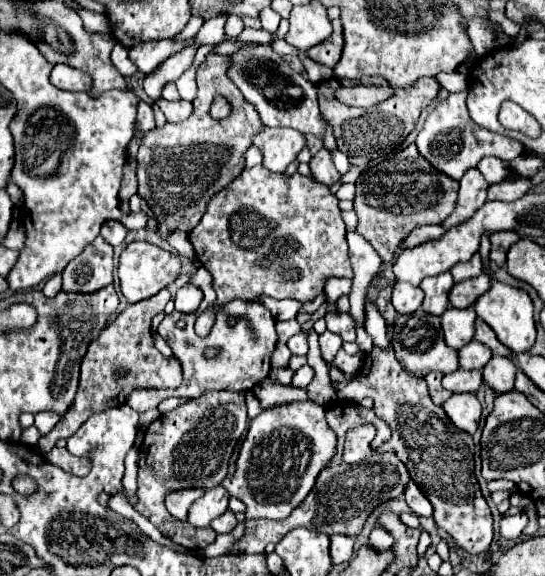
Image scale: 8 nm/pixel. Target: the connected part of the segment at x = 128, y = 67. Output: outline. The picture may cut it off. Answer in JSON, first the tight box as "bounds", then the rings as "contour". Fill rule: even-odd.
{"bounds":[113,45,137,77],"contour":[[[117,45],[117,47],[113,49],[113,63],[115,63],[115,67],[119,69],[121,75],[123,75],[124,77],[131,77],[137,72],[137,67],[131,62],[126,51],[128,51],[127,47],[123,45],[122,47],[121,45]],[[121,49],[122,57],[119,57],[119,53],[117,53],[117,51],[121,51]]]}

